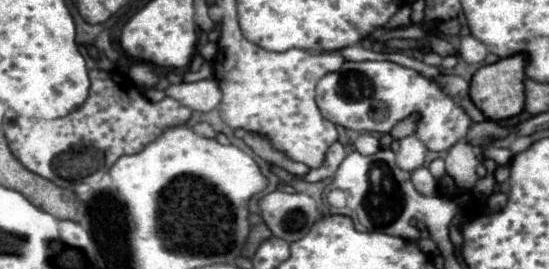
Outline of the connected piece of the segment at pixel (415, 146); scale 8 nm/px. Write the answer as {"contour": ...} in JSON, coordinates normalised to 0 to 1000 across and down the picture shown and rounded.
{"contour":[[[754,498],[729,520],[729,550],[721,565],[721,602],[729,610],[729,625],[736,625],[740,639],[750,639],[772,617],[772,580],[776,580],[776,550]]]}

